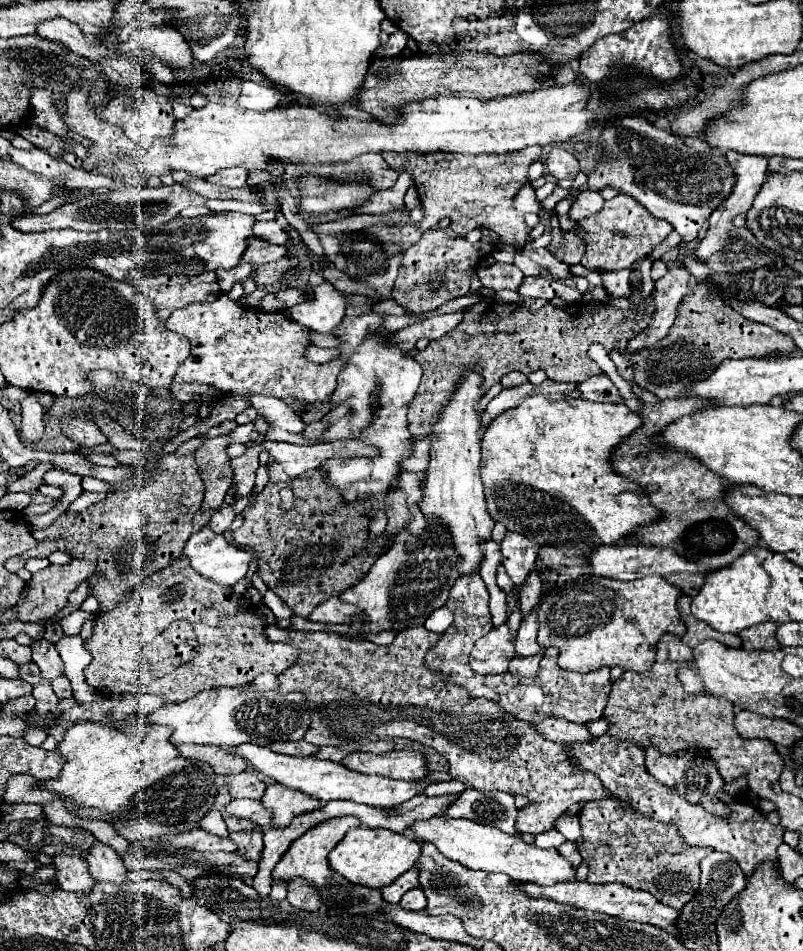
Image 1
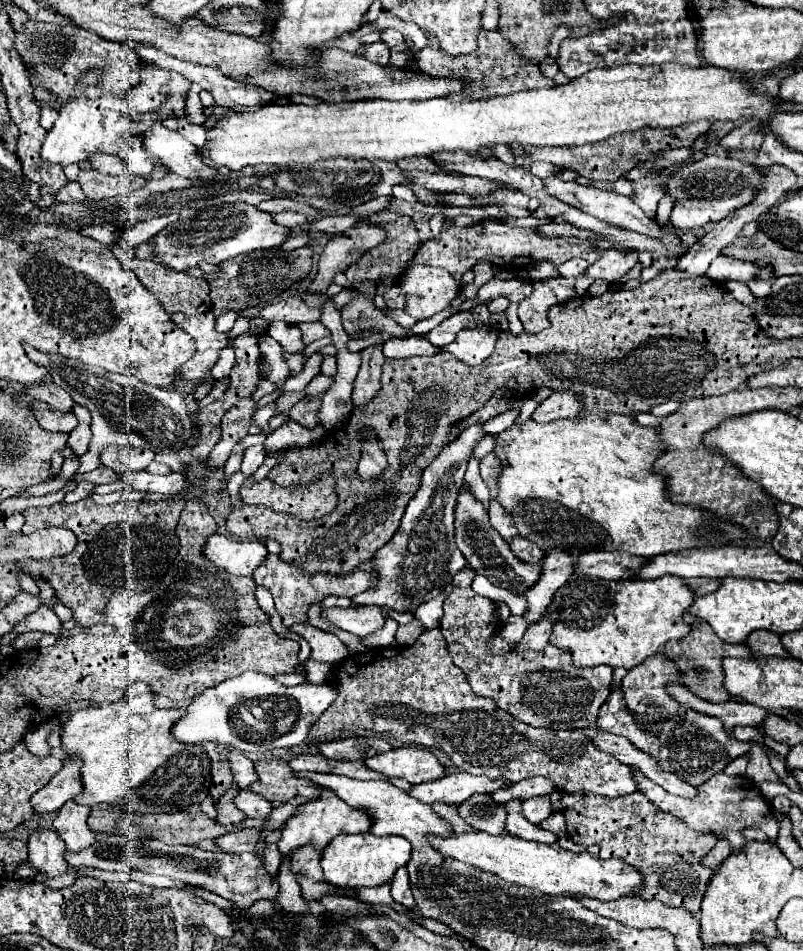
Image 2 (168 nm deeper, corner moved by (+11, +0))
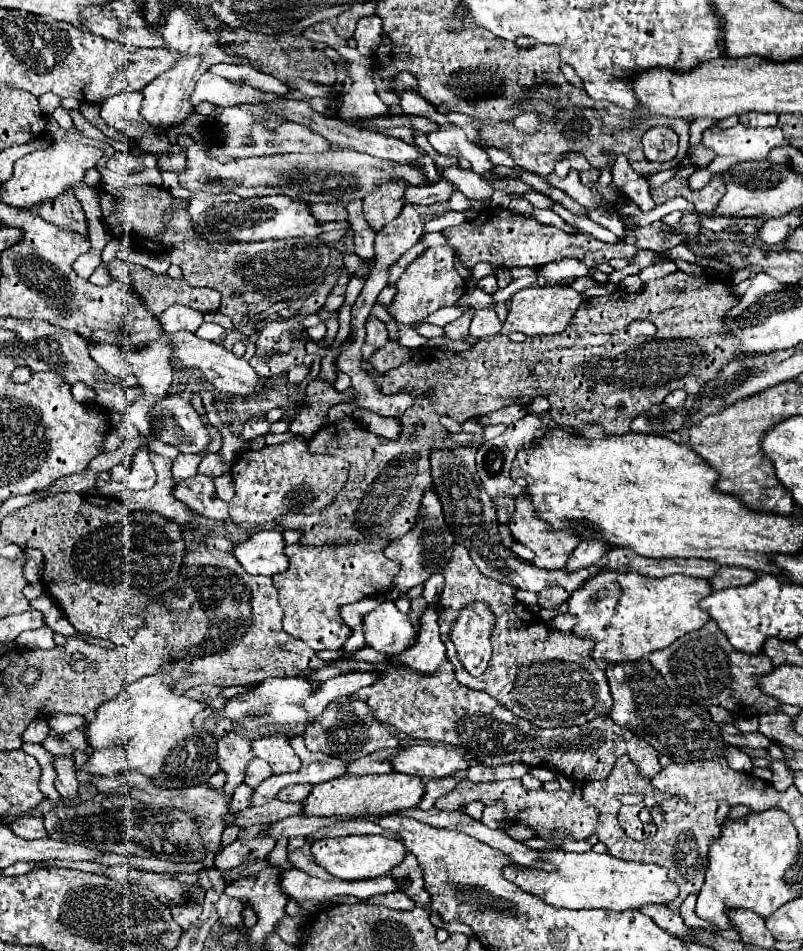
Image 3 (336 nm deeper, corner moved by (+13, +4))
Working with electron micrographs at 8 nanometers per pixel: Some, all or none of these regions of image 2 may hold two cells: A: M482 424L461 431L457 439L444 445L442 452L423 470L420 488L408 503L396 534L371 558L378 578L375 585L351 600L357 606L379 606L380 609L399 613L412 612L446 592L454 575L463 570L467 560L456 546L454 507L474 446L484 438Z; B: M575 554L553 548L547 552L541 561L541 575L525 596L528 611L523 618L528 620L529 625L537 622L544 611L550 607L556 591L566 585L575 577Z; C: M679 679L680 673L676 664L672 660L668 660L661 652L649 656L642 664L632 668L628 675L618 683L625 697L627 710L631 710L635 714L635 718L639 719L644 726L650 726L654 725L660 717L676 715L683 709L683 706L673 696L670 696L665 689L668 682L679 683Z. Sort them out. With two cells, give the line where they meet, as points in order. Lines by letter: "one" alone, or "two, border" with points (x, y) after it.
A: one
B: one
C: one

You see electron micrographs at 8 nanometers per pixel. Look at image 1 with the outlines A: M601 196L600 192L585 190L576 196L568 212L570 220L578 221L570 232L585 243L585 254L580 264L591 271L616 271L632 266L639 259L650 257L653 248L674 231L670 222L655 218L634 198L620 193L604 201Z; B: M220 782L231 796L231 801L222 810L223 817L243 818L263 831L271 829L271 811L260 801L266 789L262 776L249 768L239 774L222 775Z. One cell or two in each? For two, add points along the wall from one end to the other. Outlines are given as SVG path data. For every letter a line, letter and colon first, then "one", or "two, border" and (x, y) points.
A: two, border (604, 201), (597, 213), (583, 217), (578, 221)
B: two, border (231, 799), (244, 797), (259, 800)

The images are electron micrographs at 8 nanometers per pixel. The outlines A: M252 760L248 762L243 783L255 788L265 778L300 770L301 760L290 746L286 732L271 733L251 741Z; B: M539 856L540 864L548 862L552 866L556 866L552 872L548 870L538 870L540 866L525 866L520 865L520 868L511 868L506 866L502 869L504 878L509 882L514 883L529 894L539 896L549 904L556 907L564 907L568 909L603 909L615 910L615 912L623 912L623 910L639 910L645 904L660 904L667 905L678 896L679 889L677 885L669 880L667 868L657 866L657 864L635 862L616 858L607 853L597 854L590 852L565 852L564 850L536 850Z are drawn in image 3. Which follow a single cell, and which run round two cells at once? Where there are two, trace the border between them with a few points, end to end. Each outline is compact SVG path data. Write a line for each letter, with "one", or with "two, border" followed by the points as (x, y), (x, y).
A: two, border (253, 757), (261, 758), (269, 766), (273, 774)
B: one

